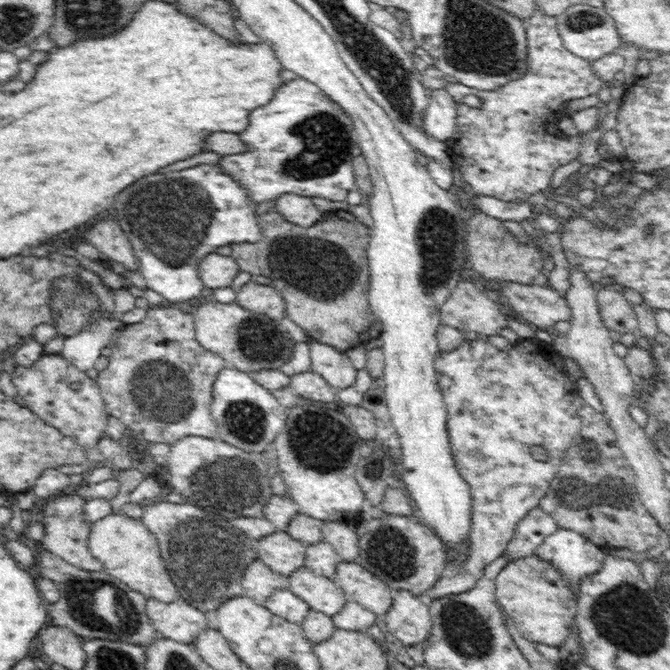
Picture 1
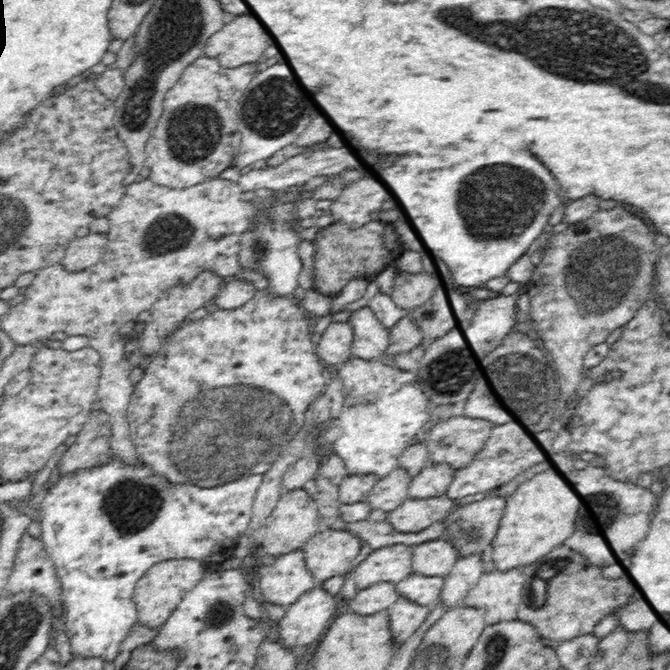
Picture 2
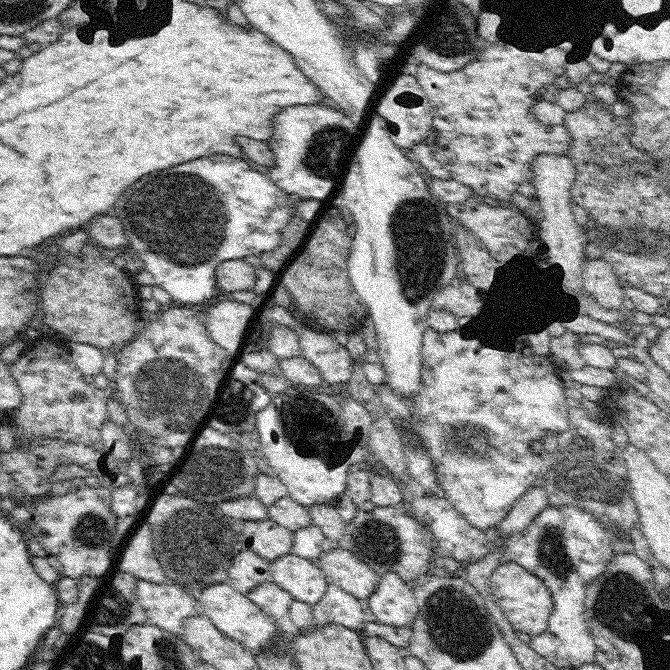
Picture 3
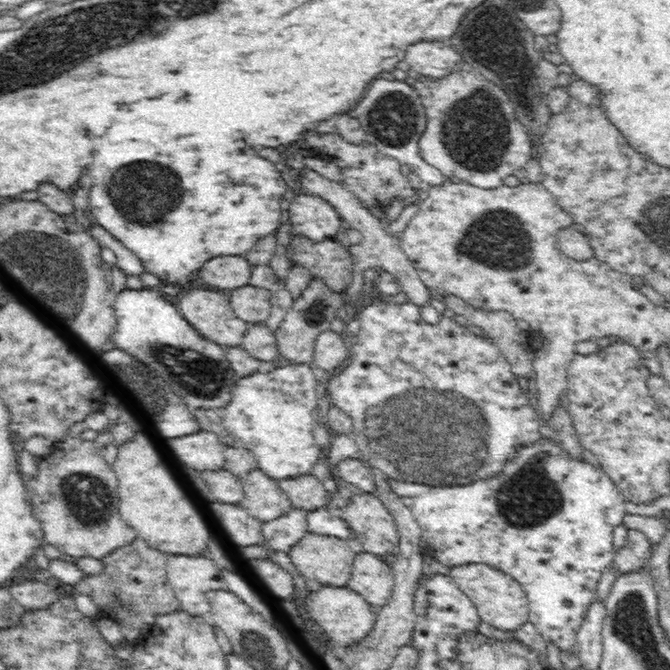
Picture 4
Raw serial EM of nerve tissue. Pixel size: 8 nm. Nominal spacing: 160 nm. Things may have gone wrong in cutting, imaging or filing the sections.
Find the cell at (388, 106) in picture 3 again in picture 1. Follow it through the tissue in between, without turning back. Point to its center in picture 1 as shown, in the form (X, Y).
(439, 120)

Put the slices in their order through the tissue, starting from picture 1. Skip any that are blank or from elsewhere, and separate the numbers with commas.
1, 3, 2, 4

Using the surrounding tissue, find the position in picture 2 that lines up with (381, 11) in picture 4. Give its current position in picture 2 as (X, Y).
(275, 14)

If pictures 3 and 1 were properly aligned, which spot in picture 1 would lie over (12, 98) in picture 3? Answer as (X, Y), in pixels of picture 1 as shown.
(6, 95)

